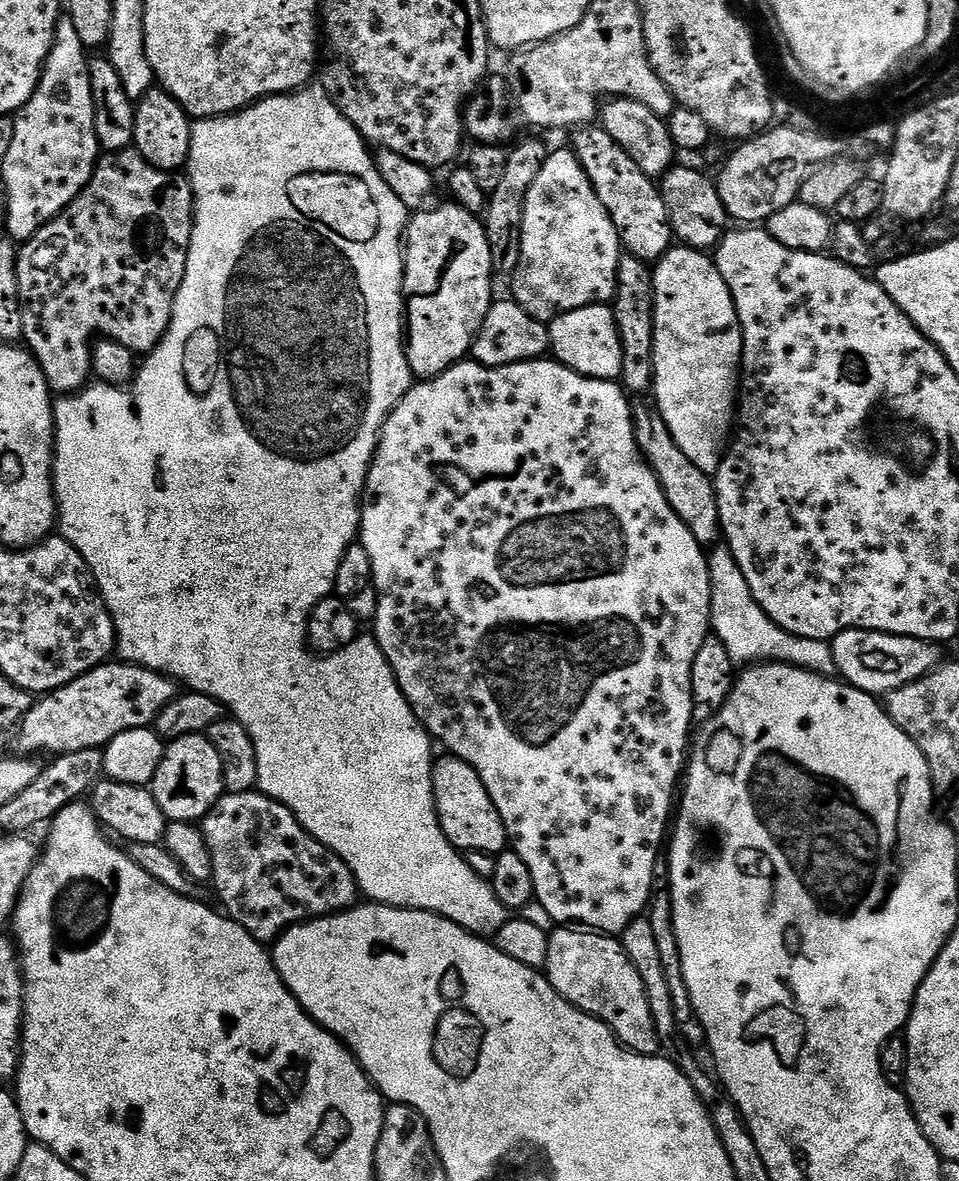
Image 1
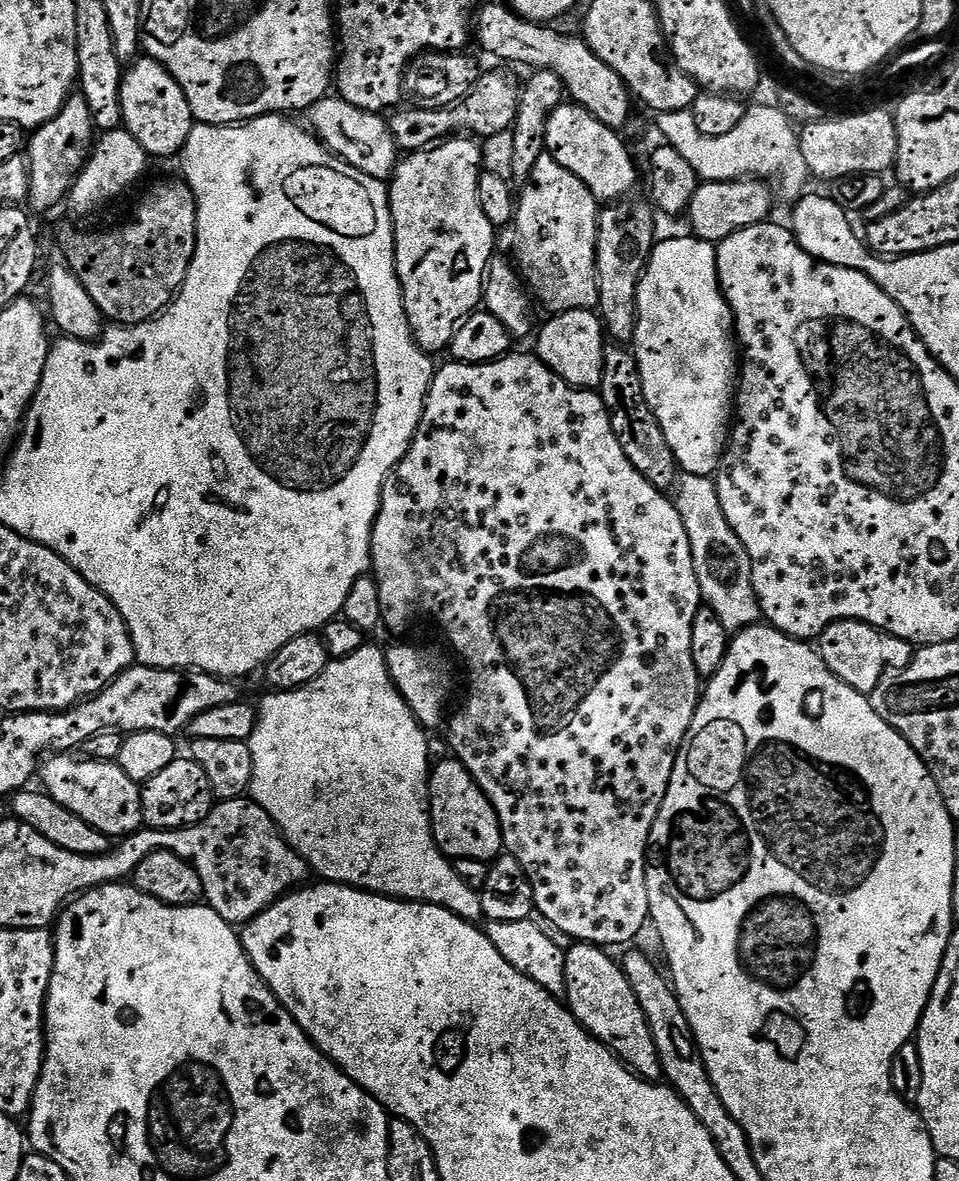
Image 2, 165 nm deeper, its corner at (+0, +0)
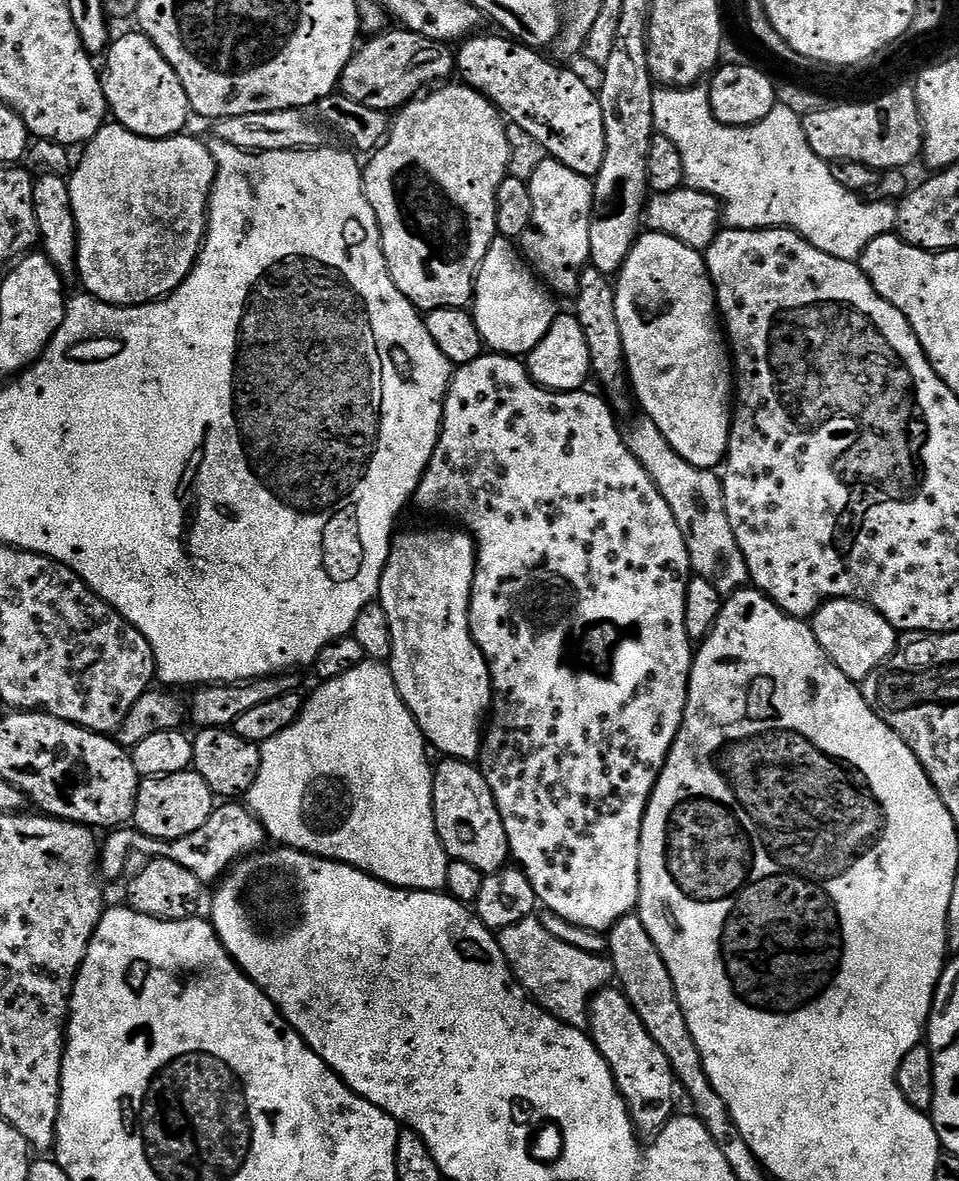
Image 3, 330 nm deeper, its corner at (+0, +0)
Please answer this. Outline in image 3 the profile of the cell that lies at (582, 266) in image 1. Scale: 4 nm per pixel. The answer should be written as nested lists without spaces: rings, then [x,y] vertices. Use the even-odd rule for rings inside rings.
[[[546,158],[542,166],[534,170],[534,178],[527,182],[530,198],[534,201],[534,218],[518,241],[522,255],[532,271],[557,297],[575,297],[580,276],[590,264],[593,181],[570,170],[570,166],[562,162]]]

